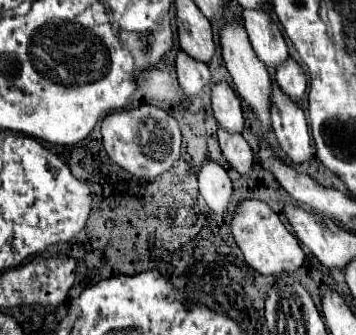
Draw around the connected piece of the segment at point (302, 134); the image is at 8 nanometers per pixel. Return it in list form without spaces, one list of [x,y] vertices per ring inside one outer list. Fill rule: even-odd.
[[[276,86],[276,106],[272,110],[272,128],[278,138],[282,152],[298,166],[310,164],[312,148],[310,148],[310,134],[308,122],[298,104],[284,94]]]

